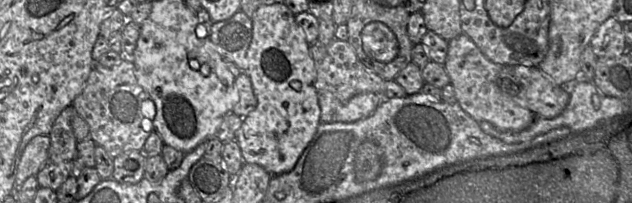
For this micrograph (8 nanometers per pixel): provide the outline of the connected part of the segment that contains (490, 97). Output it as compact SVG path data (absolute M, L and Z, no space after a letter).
M461 33L448 41L444 66L457 102L477 122L487 121L497 128L512 131L523 130L533 122L534 113L518 104L499 85L501 69L506 66L490 60L467 34Z

